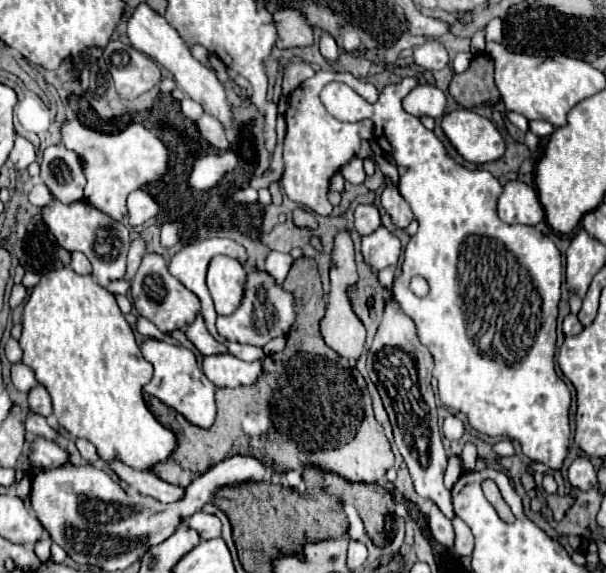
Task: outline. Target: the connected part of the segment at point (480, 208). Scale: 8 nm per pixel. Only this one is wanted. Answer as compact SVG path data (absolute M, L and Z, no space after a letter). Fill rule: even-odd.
M406 76L402 78L398 84L388 84L384 86L384 90L380 92L378 100L374 104L368 104L362 96L358 96L350 86L342 84L342 82L330 82L320 98L322 98L322 104L326 106L326 110L342 120L342 122L360 122L360 120L372 120L374 122L374 140L376 144L386 152L390 154L398 166L406 166L408 172L400 178L398 182L398 190L400 194L408 200L412 212L414 212L414 218L418 220L420 228L418 232L410 238L408 246L406 246L406 252L404 252L404 264L402 264L402 274L400 278L394 280L394 298L400 302L402 310L416 322L418 326L418 338L420 342L430 350L430 354L434 356L434 376L438 380L438 396L440 400L454 408L454 410L460 410L468 416L472 428L476 428L478 432L482 434L488 434L492 438L500 436L500 438L514 438L522 444L522 452L538 462L544 462L548 464L552 470L560 470L562 466L562 460L566 458L566 452L568 452L568 436L570 436L570 426L568 426L568 408L570 408L570 390L568 386L558 378L556 374L556 368L554 368L554 344L556 344L556 328L557 328L557 317L558 317L558 304L561 298L561 284L563 280L563 266L562 266L562 256L558 252L558 248L554 246L554 242L538 232L534 226L518 226L518 224L506 224L498 218L496 214L496 200L502 192L502 186L498 184L498 180L486 172L486 170L468 170L466 166L458 164L454 158L450 158L448 150L444 148L444 144L436 138L436 134L432 130L426 130L420 122L420 118L404 112L402 108L402 98L418 84L418 80L414 76ZM412 276L424 276L426 282L430 284L430 292L428 296L424 298L418 298L416 294L412 294L410 290L410 280Z

